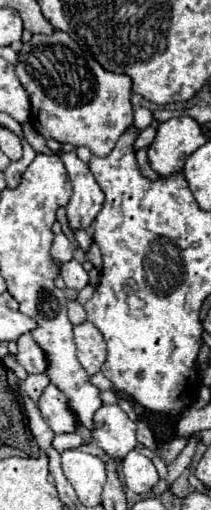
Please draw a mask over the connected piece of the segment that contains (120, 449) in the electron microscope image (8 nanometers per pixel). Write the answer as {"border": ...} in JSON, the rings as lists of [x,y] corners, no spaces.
{"border":[[[103,404],[95,412],[93,422],[95,426],[91,430],[91,438],[111,458],[125,458],[129,450],[137,446],[135,440],[137,426],[117,404]]]}

